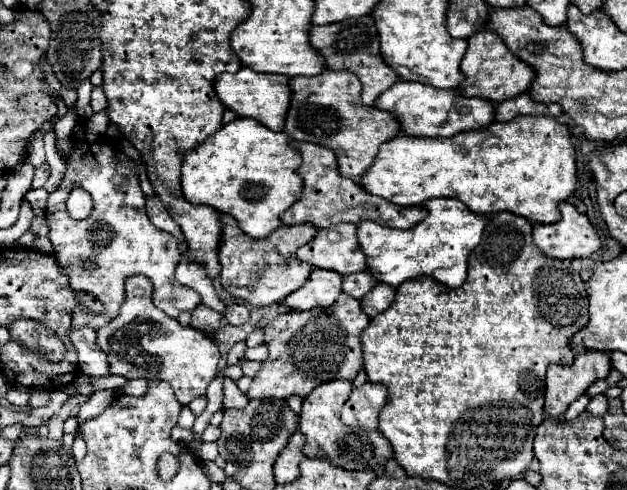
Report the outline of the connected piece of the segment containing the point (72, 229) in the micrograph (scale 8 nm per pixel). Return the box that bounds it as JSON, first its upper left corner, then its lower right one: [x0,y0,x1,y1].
[46,123,200,329]

